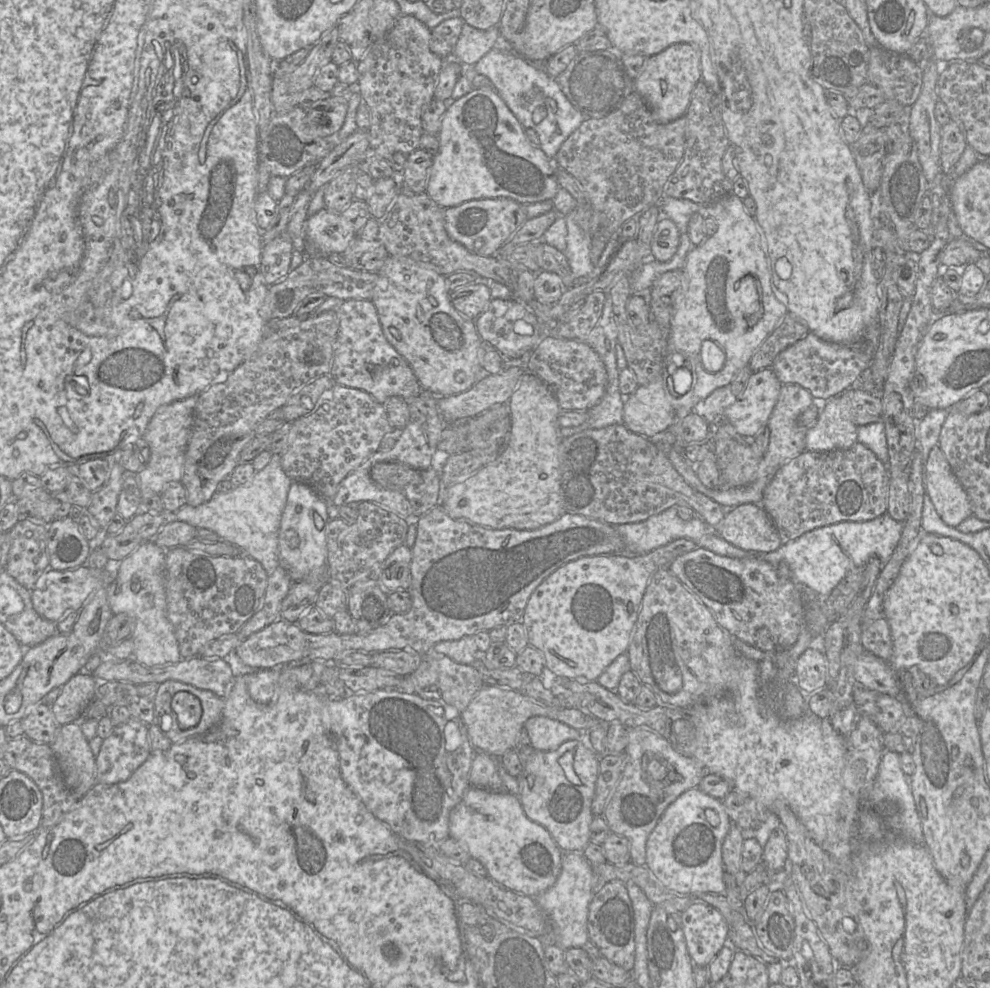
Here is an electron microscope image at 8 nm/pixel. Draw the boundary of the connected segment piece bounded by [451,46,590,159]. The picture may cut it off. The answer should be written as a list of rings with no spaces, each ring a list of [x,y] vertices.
[[[495,46],[474,65],[462,64],[461,75],[459,76],[451,95],[452,101],[474,89],[471,81],[476,73],[485,75],[491,80],[494,90],[503,99],[507,107],[524,128],[532,128],[536,131],[540,140],[540,148],[550,159],[555,157],[561,144],[568,136],[574,132],[584,120],[590,119],[570,103],[561,90],[557,78],[551,77],[545,71],[543,63],[530,62],[514,53],[512,48],[505,48],[504,46]]]

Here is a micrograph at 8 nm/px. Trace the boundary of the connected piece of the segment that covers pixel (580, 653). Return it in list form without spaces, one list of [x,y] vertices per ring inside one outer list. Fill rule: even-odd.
[[[679,538],[646,554],[585,556],[556,569],[533,591],[522,618],[529,645],[544,655],[545,671],[579,682],[597,680],[616,657],[627,652],[652,575],[694,548],[692,540]]]

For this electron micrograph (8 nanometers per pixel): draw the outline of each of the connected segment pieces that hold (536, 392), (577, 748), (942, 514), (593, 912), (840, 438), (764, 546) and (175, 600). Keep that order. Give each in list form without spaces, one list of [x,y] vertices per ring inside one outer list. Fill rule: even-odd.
[[[525,371],[508,403],[510,430],[498,457],[442,490],[442,506],[453,519],[493,529],[534,530],[565,513],[561,495],[558,416],[562,411],[548,386]]]
[[[568,740],[557,749],[534,750],[519,777],[520,803],[526,816],[542,825],[562,852],[579,852],[590,842],[591,805],[595,794],[600,756],[586,740]]]
[[[939,444],[928,455],[923,485],[937,514],[946,525],[955,528],[972,515],[969,498]]]
[[[620,880],[597,887],[598,891],[593,895],[588,909],[589,940],[596,945],[602,957],[631,972],[635,963],[635,919],[627,888]]]
[[[842,392],[822,403],[817,422],[806,433],[805,448],[807,451],[847,449],[857,442],[857,430],[850,398],[847,392]]]
[[[746,503],[726,509],[724,518],[712,530],[727,542],[746,551],[772,552],[781,546],[775,525],[760,504]]]
[[[186,547],[167,549],[165,551],[167,618],[174,627],[181,657],[184,659],[194,657],[207,642],[223,635],[237,633],[260,608],[267,577],[267,573],[258,561],[243,554],[212,556],[204,552],[192,552]]]

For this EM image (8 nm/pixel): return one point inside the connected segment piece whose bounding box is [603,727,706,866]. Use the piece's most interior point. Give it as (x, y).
(656, 774)

